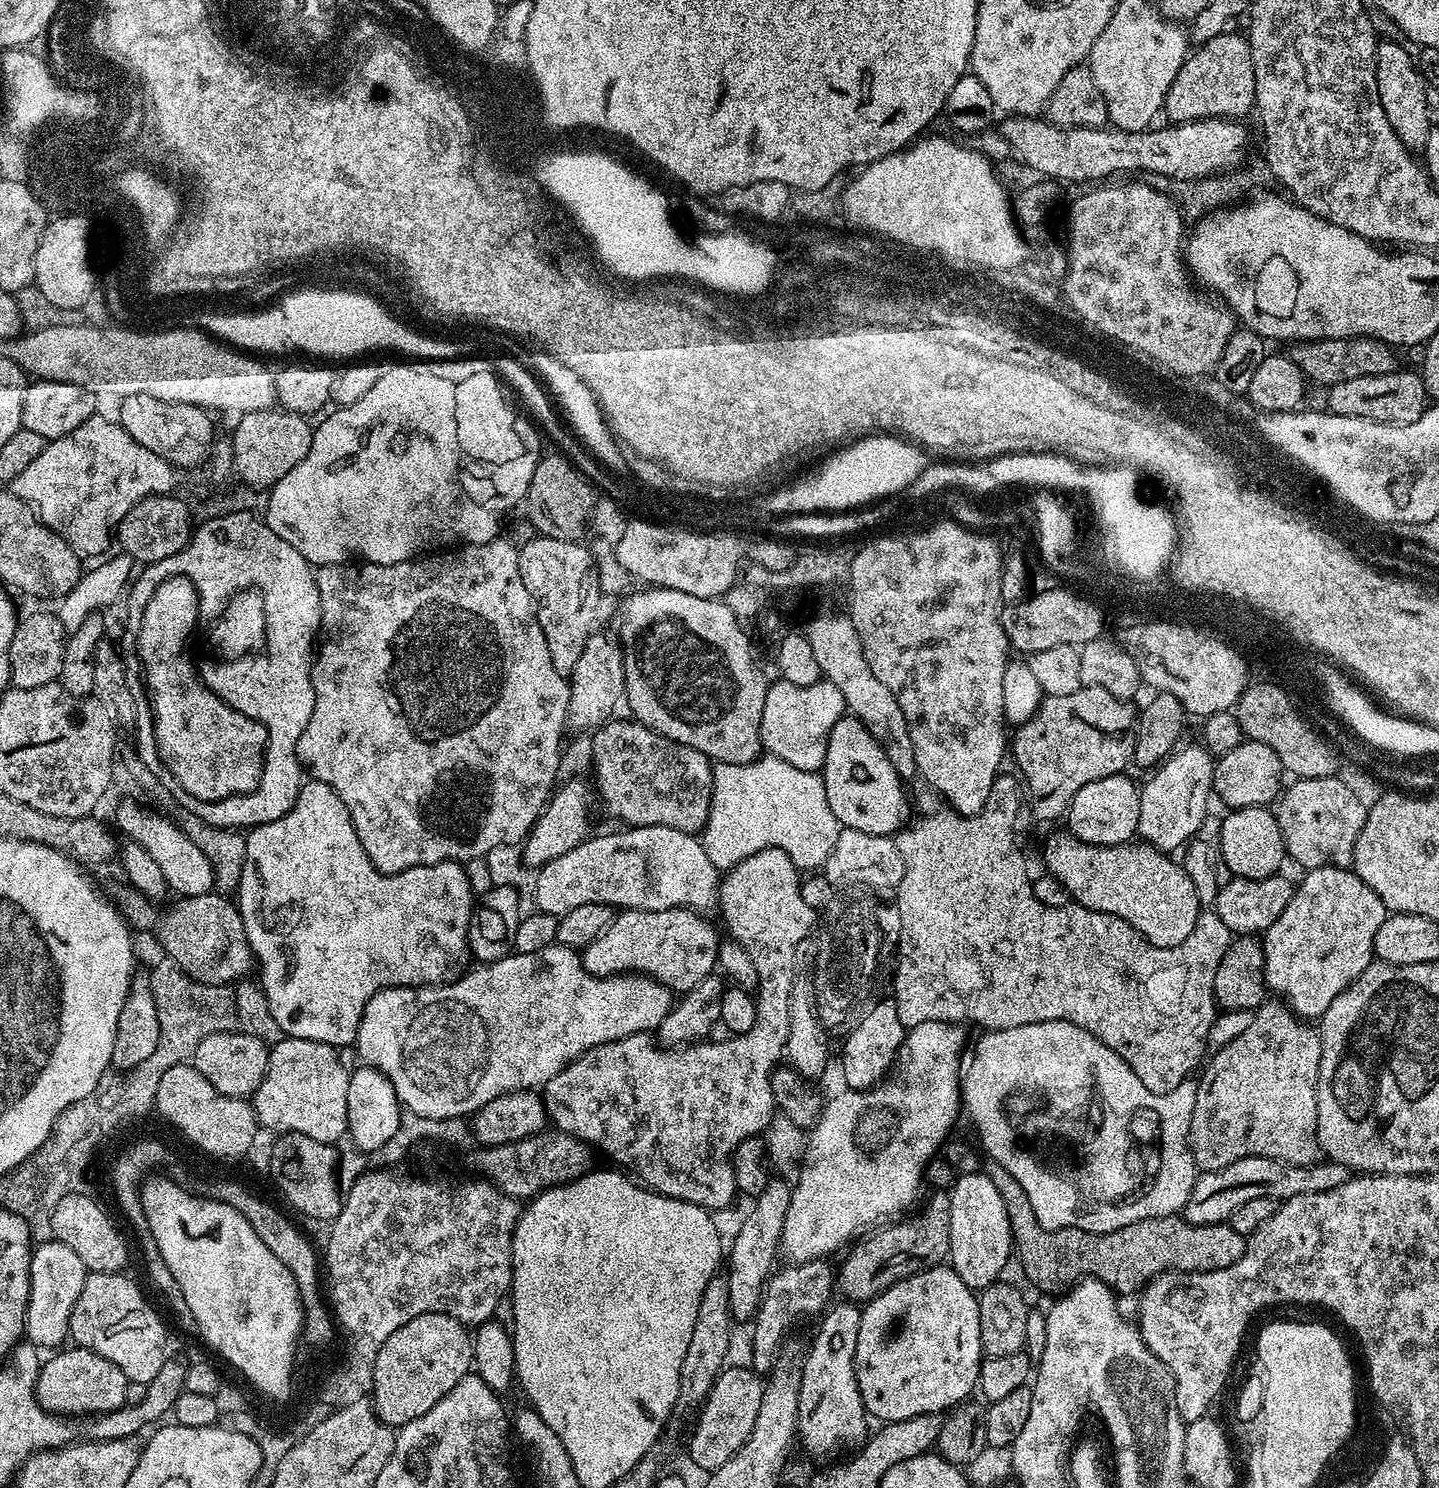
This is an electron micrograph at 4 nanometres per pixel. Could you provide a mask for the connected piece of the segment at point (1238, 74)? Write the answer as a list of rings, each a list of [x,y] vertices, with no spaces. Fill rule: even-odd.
[[[1225,30],[1220,33],[1220,35],[1210,38],[1210,42],[1199,45],[1189,55],[1188,59],[1185,60],[1182,70],[1178,70],[1178,78],[1174,78],[1174,82],[1170,86],[1170,90],[1166,94],[1164,99],[1164,110],[1163,115],[1165,117],[1169,116],[1169,121],[1175,122],[1177,124],[1185,124],[1187,120],[1234,120],[1237,122],[1243,121],[1245,118],[1244,115],[1247,112],[1251,113],[1256,106],[1256,95],[1254,94],[1254,58],[1250,54],[1250,46],[1248,45],[1247,35],[1241,34],[1240,36],[1233,30]]]

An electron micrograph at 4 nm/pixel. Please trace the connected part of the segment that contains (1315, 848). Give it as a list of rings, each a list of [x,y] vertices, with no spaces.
[[[1335,775],[1309,780],[1296,778],[1291,781],[1292,785],[1289,783],[1281,791],[1278,797],[1274,811],[1278,826],[1282,830],[1284,851],[1290,857],[1291,863],[1293,860],[1294,863],[1301,864],[1301,869],[1325,868],[1326,866],[1352,868],[1354,846],[1358,842],[1358,834],[1362,834],[1362,826],[1368,817],[1369,805],[1360,801],[1359,794],[1346,781],[1336,779]]]

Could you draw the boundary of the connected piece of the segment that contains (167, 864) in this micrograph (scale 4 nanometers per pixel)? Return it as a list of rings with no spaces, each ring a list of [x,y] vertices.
[[[124,800],[116,808],[115,827],[124,831],[123,835],[129,840],[138,842],[150,858],[162,870],[162,878],[166,878],[169,889],[177,897],[204,896],[213,891],[212,866],[202,850],[198,850],[193,842],[190,842],[177,823],[173,823],[167,815],[155,814],[147,816],[132,800]]]

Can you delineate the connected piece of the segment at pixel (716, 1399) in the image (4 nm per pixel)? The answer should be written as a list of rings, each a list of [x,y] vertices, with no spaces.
[[[725,1367],[714,1382],[695,1417],[696,1429],[688,1440],[689,1458],[698,1467],[708,1468],[707,1470],[722,1466],[722,1462],[729,1460],[743,1446],[746,1438],[750,1438],[750,1430],[754,1430],[754,1421],[758,1418],[758,1406],[762,1406],[765,1381],[751,1367],[732,1367]]]

